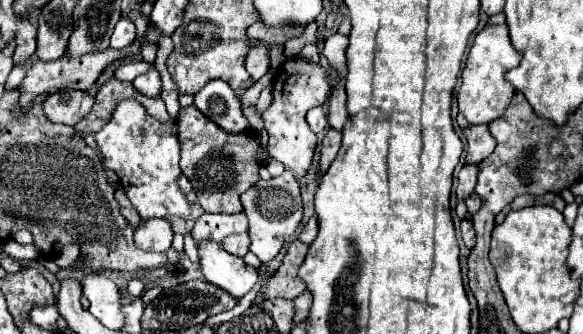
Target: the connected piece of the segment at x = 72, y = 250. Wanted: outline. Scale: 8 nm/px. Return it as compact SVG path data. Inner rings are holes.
M66 245L64 249L62 249L62 253L56 257L56 265L60 267L60 269L66 269L66 267L70 267L74 261L76 261L76 257L78 257L78 247L76 245Z

